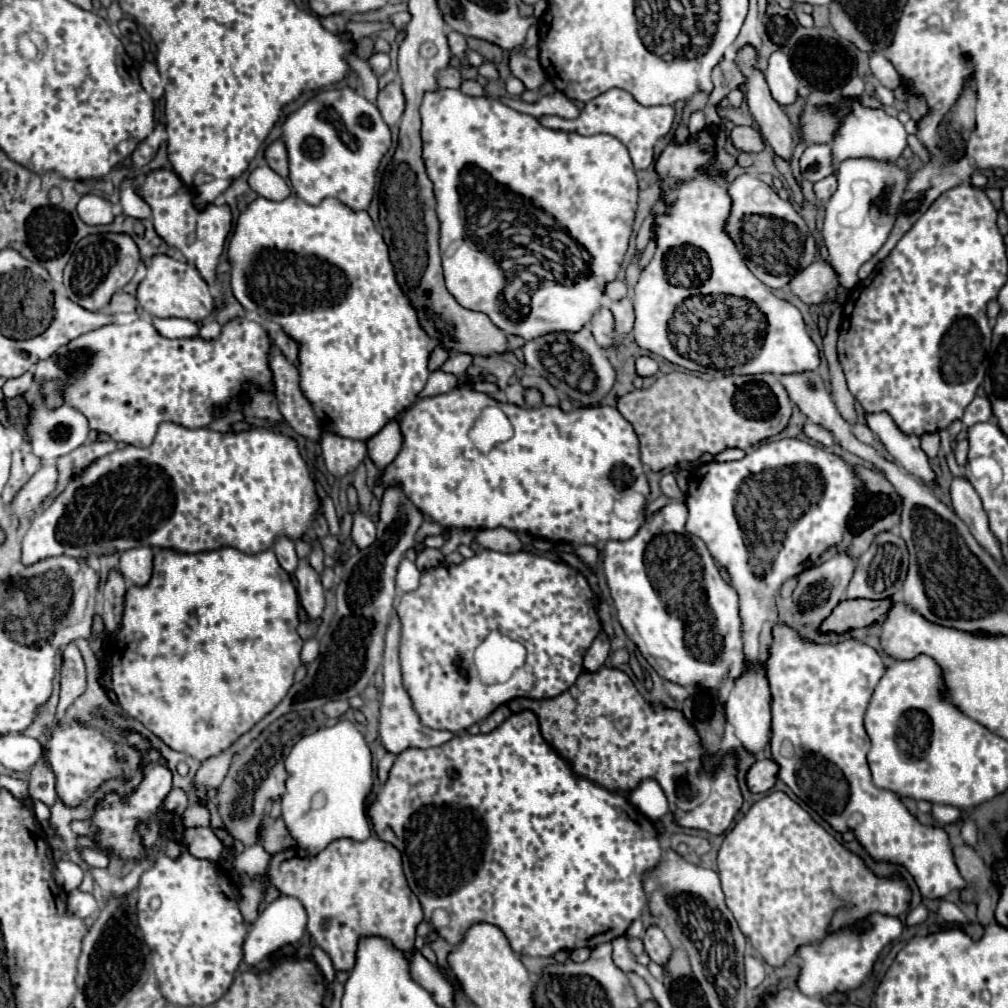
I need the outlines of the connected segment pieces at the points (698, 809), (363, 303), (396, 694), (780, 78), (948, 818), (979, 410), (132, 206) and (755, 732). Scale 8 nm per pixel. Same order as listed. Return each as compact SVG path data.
M601 667L597 673L581 673L577 683L571 685L571 689L567 689L559 697L539 699L539 701L513 699L509 703L509 709L513 713L531 709L543 723L553 721L561 713L561 743L551 743L551 745L557 745L557 751L561 753L561 757L565 757L571 763L571 767L577 775L587 777L587 779L591 779L611 791L619 791L619 793L631 791L633 787L639 785L641 779L647 779L647 777L657 779L669 799L675 821L683 827L705 829L709 833L725 833L743 803L743 797L741 797L741 791L739 791L739 785L735 779L733 755L727 755L727 759L721 763L721 767L719 767L719 771L715 771L715 775L699 773L703 749L699 745L699 737L697 737L693 725L679 711L655 709L653 705L645 703L643 697L637 693L635 685L631 683L631 679L619 669Z
M289 195L283 201L269 201L269 199L259 197L259 199L255 199L255 203L251 203L241 213L241 217L237 221L235 233L229 243L229 261L231 261L231 287L233 287L233 295L237 297L237 301L249 313L255 313L259 319L275 321L277 325L281 325L281 329L301 345L301 351L299 351L301 389L303 389L305 397L311 401L317 421L323 431L331 431L335 435L349 437L349 439L367 441L375 433L379 433L385 427L385 423L395 419L399 413L403 413L417 399L417 395L421 393L421 389L425 387L425 381L429 377L429 369L427 369L429 337L419 327L413 307L409 305L407 297L401 293L401 289L395 281L395 271L389 261L389 249L383 243L383 237L377 233L367 211L347 209L347 205L343 205L341 201L335 201L335 199L325 199L319 205L309 205L303 199L299 199L297 195Z
M393 613L391 625L389 625L387 637L385 637L383 693L381 693L381 717L379 717L379 737L381 737L381 743L393 755L399 755L401 751L405 751L409 747L435 747L435 745L443 745L443 743L447 743L453 737L451 731L435 731L435 729L425 727L419 721L419 715L415 713L415 709L411 705L411 697L405 691L403 679L401 679L401 669L399 669L399 637L401 637L401 623L399 623L399 615Z
M775 51L769 57L769 67L765 71L767 85L773 99L779 105L793 105L797 101L797 77L791 69L789 57L781 51Z
M933 805L931 813L933 813L933 819L935 819L937 823L941 823L941 825L945 825L945 823L955 823L955 821L961 817L961 809L957 809L957 807L953 807L953 805Z
M975 397L975 399L967 405L961 421L963 421L965 427L971 427L971 425L975 425L975 423L979 423L979 421L989 421L991 417L993 417L993 413L991 413L989 399L987 399L987 397Z
M123 181L121 185L121 211L133 219L151 217L149 205L135 193L135 181Z
M757 665L757 671L743 673L729 689L729 697L725 701L725 719L735 727L735 735L741 745L753 755L761 757L765 745L769 743L769 729L771 729L771 707L769 707L769 687L763 675L763 669Z

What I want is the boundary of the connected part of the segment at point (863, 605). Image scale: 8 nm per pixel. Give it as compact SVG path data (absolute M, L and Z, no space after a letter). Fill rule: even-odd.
M847 599L841 601L833 613L823 621L821 631L833 631L833 633L845 633L855 627L867 627L877 621L885 621L887 613L891 609L891 599L871 601L871 599Z

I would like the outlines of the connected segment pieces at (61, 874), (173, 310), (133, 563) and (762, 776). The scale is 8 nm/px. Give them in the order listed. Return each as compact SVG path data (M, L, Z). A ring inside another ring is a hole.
M59 861L57 863L57 867L55 867L55 881L67 891L67 893L71 893L73 889L77 889L79 885L81 885L81 881L83 881L83 869L79 867L79 865L75 865L75 863L71 863L71 861Z
M155 255L147 263L147 275L137 287L137 301L149 315L163 319L181 317L195 323L203 323L215 311L213 295L199 271L189 263L179 263L167 255Z
M135 547L121 553L119 571L127 583L145 585L153 569L153 547Z
M757 759L747 775L745 775L745 785L751 793L767 793L777 779L777 763L771 759Z

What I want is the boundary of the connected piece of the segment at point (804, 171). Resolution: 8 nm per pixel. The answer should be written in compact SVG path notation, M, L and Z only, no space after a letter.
M807 145L807 149L803 151L799 159L799 169L801 169L801 177L811 183L817 183L833 175L835 167L833 167L831 147L829 145Z

